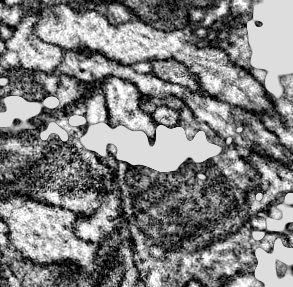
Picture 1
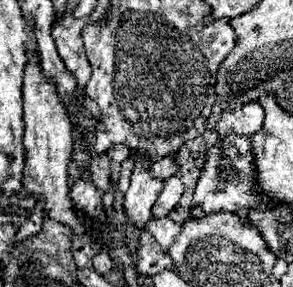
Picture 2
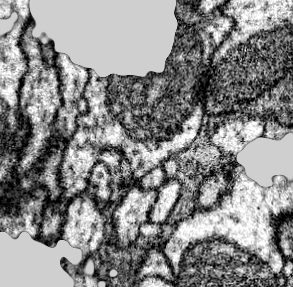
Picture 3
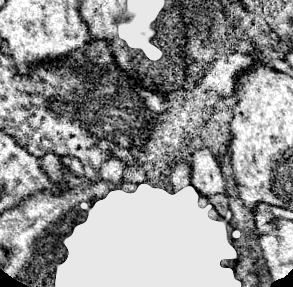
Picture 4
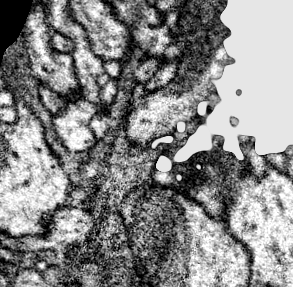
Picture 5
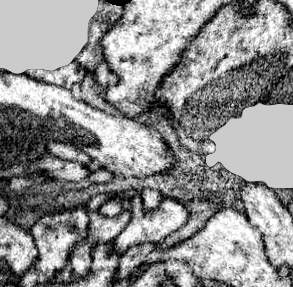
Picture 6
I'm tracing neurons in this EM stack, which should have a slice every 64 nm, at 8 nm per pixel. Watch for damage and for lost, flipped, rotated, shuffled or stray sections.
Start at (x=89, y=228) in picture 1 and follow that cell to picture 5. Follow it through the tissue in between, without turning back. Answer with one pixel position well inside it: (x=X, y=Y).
(x=68, y=228)

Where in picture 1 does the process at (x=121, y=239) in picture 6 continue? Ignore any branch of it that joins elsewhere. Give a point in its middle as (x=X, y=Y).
(x=96, y=113)

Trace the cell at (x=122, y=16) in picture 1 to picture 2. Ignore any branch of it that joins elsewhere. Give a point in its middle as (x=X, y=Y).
(x=102, y=263)

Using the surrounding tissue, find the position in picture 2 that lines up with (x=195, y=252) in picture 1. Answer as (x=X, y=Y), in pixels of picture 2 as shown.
(x=171, y=22)

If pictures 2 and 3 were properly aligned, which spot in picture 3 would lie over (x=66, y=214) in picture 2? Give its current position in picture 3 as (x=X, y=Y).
(x=63, y=214)

